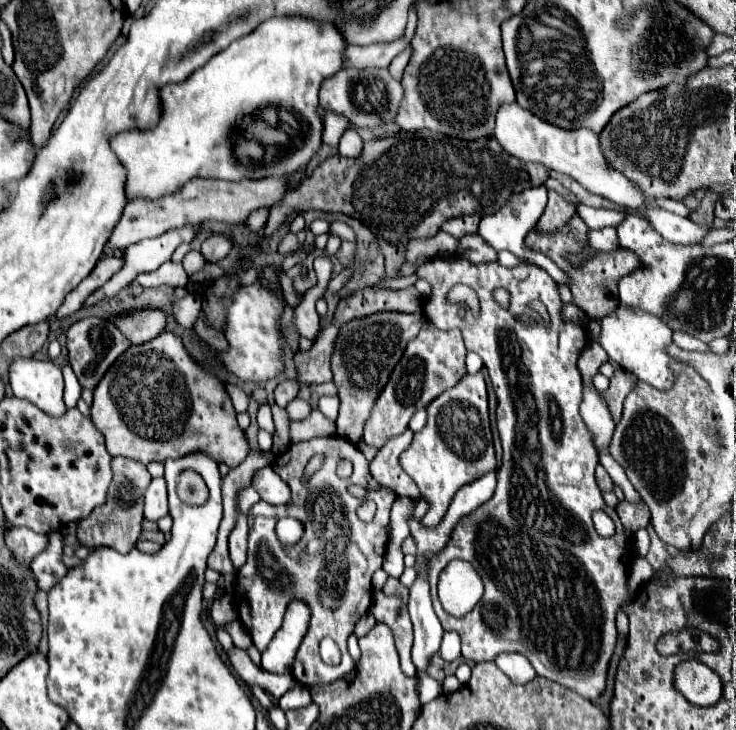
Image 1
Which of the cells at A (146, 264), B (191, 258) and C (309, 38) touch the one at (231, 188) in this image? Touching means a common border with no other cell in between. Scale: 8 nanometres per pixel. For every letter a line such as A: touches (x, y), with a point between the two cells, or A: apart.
A: touches (162, 234)
B: apart
C: touches (205, 178)

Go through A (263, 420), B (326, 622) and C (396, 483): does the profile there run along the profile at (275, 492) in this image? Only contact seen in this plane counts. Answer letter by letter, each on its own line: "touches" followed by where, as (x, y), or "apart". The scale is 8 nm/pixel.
A: apart
B: touches (285, 482)
C: apart

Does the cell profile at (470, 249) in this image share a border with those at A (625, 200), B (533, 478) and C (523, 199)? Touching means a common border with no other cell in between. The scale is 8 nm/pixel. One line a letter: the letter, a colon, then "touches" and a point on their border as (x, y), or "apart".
A: apart
B: touches (474, 262)
C: touches (486, 242)

